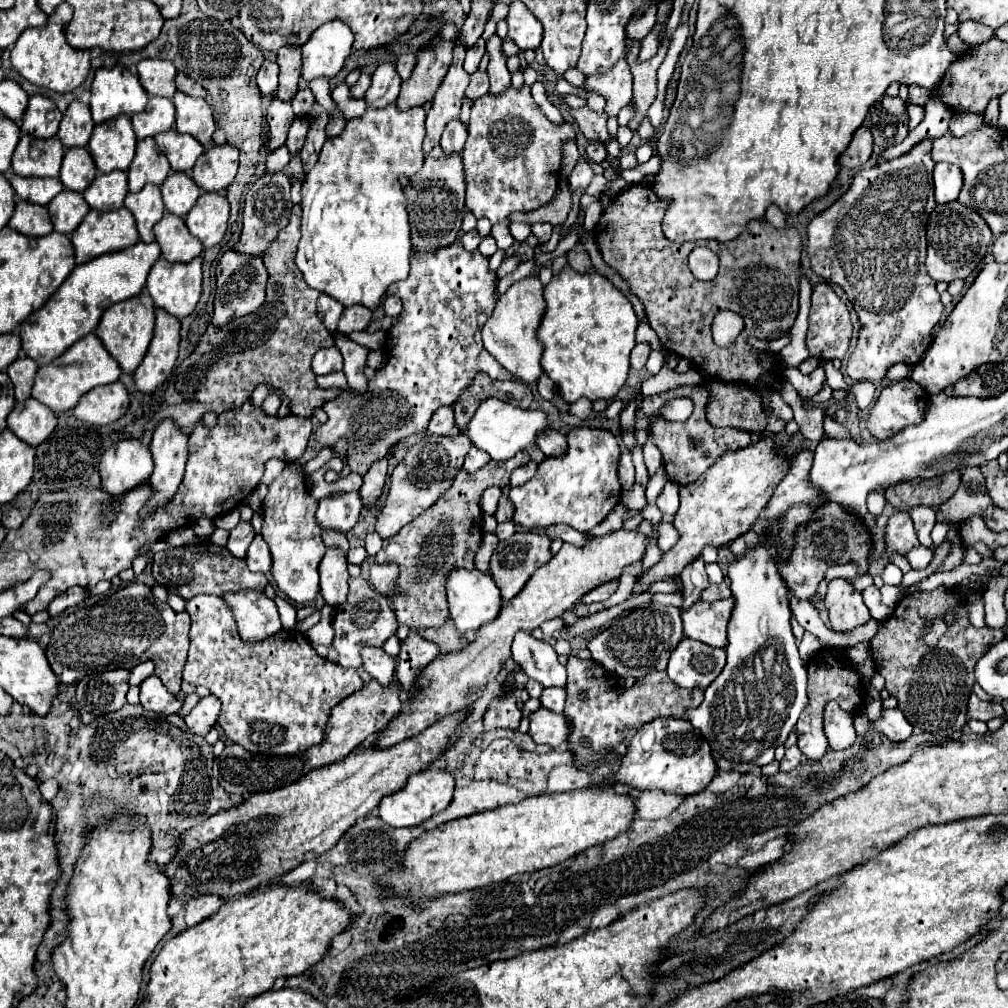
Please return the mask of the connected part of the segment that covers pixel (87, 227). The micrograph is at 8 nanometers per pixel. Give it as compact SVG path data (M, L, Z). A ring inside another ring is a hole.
M127 208L113 212L91 210L71 234L77 264L85 264L107 252L129 248L137 240L137 224Z

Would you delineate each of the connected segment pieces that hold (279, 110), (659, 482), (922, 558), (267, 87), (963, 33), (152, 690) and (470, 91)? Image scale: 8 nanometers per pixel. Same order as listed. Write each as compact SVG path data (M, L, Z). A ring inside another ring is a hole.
M273 96L269 112L267 112L269 134L271 134L269 150L275 150L277 146L285 144L287 130L289 130L293 118L295 118L295 114L293 114L293 108L291 108L291 100L281 100L281 98Z
M661 466L651 478L649 478L649 484L647 484L647 504L653 504L655 500L657 500L657 496L659 496L659 492L663 490L663 486L665 486L665 482L667 482L667 474L665 474L665 468Z
M925 546L913 548L913 550L907 554L907 560L909 560L909 564L911 564L915 570L927 568L927 564L931 562L931 558L933 558L933 550L931 550L931 548L925 548Z
M265 60L261 70L257 72L257 86L265 96L277 92L277 74L279 74L279 66L271 60Z
M959 22L957 34L961 36L961 40L965 40L969 46L979 46L983 42L987 42L993 36L993 30L989 26L977 24L977 22Z
M155 674L149 676L139 684L141 688L141 706L151 712L161 712L161 714L177 714L181 708L181 702L163 686L161 678Z
M473 72L471 74L471 82L469 82L469 86L467 86L467 90L465 90L465 96L467 98L471 98L471 100L475 100L475 98L479 98L479 96L483 96L483 94L487 94L489 92L489 78L486 72Z

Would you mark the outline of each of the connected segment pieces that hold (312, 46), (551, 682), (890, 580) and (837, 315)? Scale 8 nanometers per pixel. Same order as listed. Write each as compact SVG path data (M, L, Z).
M331 20L317 28L311 38L301 46L303 50L303 70L305 80L319 76L333 78L345 64L347 56L353 52L353 32L347 22Z
M517 632L513 642L513 660L527 670L527 676L541 682L545 688L565 688L565 666L559 664L551 644L535 640L529 632Z
M889 563L885 567L881 577L884 584L900 585L903 579L903 572L899 569L899 567Z
M827 282L813 288L809 332L817 332L819 360L841 360L845 356L851 338L849 310Z

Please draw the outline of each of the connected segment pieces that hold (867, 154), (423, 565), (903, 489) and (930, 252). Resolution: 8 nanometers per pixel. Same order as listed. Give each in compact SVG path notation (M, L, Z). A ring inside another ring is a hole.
M859 126L855 130L853 140L849 142L847 150L837 158L837 164L845 166L845 168L859 168L861 164L865 164L871 158L871 152L873 152L871 132L869 132L869 128Z
M527 452L515 454L505 462L489 462L477 472L461 470L453 482L453 486L421 516L417 516L409 526L403 526L399 534L389 540L383 540L383 548L375 556L379 564L393 562L399 566L399 578L395 582L395 590L391 594L395 616L399 624L409 628L439 628L447 622L447 598L445 584L447 574L455 568L475 570L475 554L481 548L483 536L483 510L481 510L481 494L489 486L507 486L511 472L523 464L527 464L531 456Z
M951 470L937 478L913 478L889 486L885 490L885 498L895 510L905 512L909 512L909 506L915 504L937 508L941 502L945 502L955 494L959 482L961 482L961 470Z
M957 200L945 206L935 206L927 222L927 272L937 282L951 282L955 278L965 280L979 266L991 242L993 234L975 210L959 204Z

